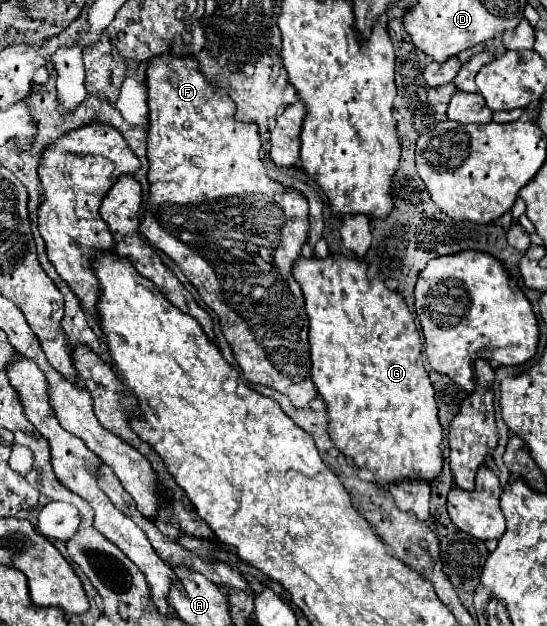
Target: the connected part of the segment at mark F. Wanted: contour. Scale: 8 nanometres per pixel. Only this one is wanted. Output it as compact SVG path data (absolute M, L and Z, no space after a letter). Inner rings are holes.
M162 54L154 58L148 66L148 110L150 110L150 128L148 128L148 162L150 162L150 172L148 172L148 182L150 182L150 194L148 194L148 204L144 208L144 216L140 222L140 234L158 250L162 250L180 270L182 274L190 280L190 284L198 290L200 298L208 308L216 312L220 318L222 334L230 342L234 358L238 366L244 372L244 378L252 384L264 384L270 386L284 396L290 398L290 402L296 408L306 408L312 398L316 398L316 388L310 380L310 346L308 346L308 316L304 310L304 296L300 292L300 286L296 280L292 280L292 264L302 252L302 246L308 240L308 202L304 196L300 196L296 190L290 190L266 176L266 168L258 156L260 150L260 136L258 128L254 122L244 124L234 120L234 102L228 98L226 92L216 90L208 84L208 80L202 76L198 70L198 62L192 56L186 58L176 58L170 54ZM230 196L260 196L258 200L224 200Z

